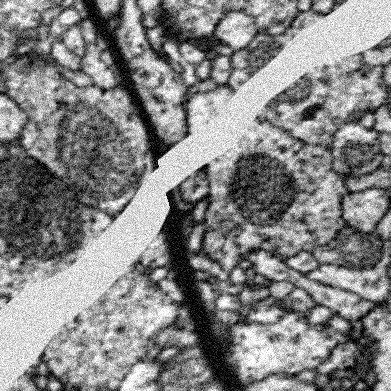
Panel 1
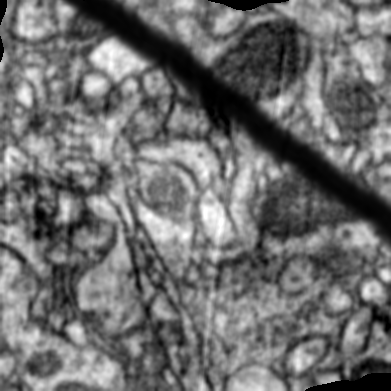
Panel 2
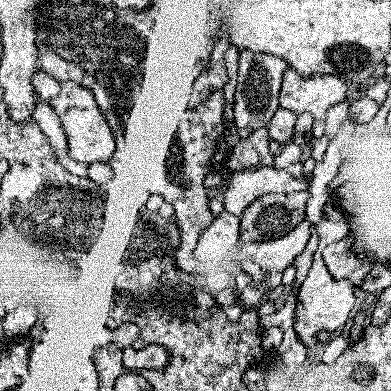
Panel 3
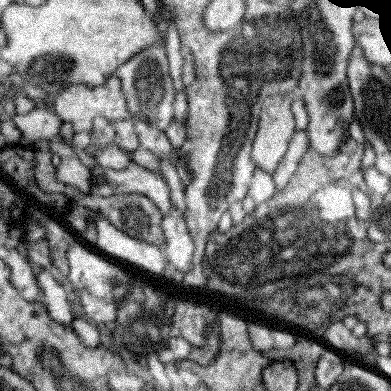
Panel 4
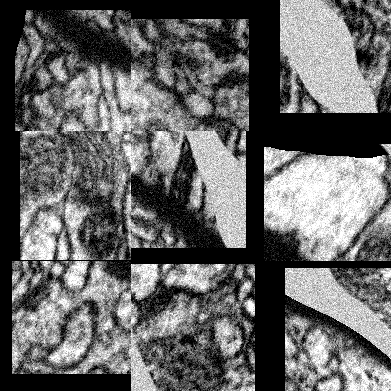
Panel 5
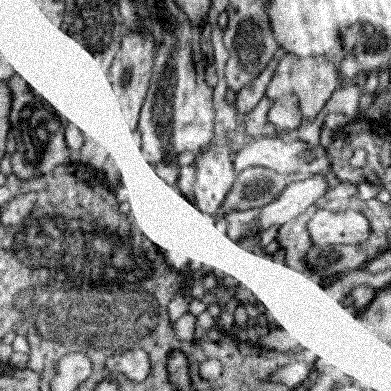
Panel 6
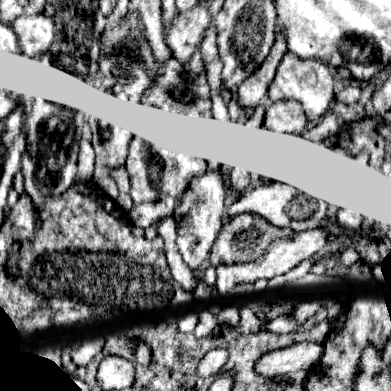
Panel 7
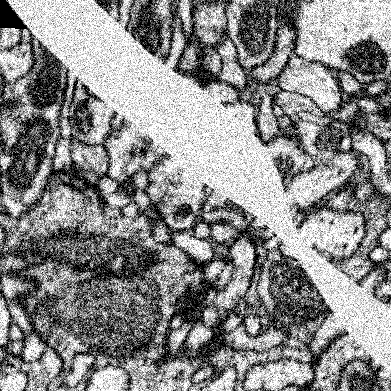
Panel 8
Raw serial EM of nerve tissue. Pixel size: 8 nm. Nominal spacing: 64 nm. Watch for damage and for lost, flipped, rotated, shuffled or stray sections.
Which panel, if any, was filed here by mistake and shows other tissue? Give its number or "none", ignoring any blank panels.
1

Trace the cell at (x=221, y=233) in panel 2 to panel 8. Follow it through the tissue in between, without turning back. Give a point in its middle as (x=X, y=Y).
(x=178, y=179)

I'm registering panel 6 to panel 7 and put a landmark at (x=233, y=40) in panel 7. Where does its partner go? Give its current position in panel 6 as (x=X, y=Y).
(x=238, y=37)

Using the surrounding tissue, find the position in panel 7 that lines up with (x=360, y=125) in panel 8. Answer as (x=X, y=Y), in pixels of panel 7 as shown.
(x=348, y=138)

